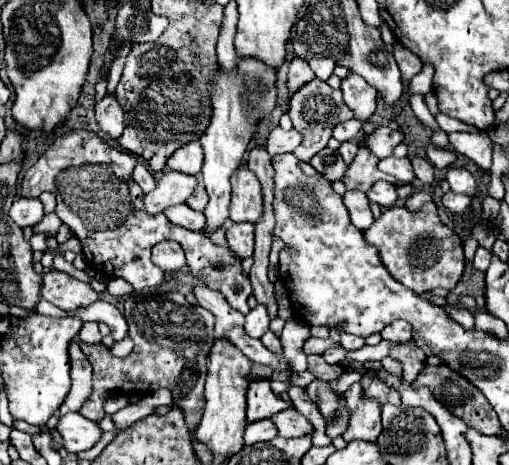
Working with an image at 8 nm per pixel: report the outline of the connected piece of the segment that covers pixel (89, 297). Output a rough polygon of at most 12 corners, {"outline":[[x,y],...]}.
{"outline":[[65,272],[43,274],[43,300],[67,312],[99,294]]}

